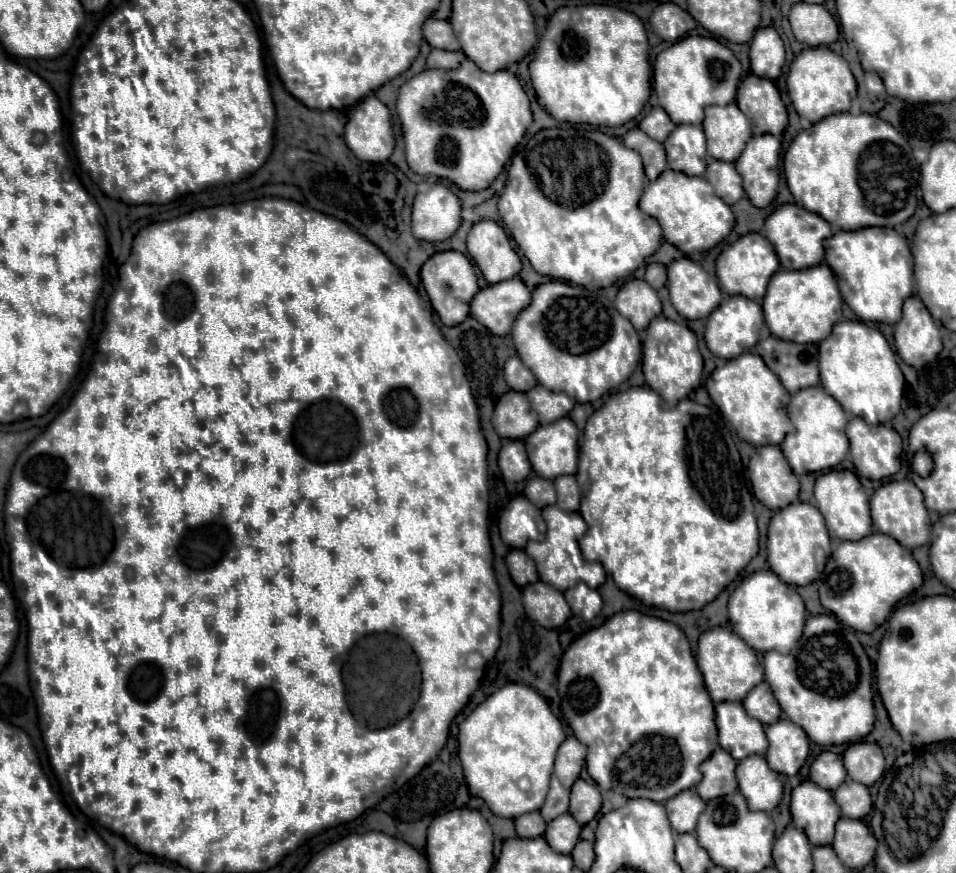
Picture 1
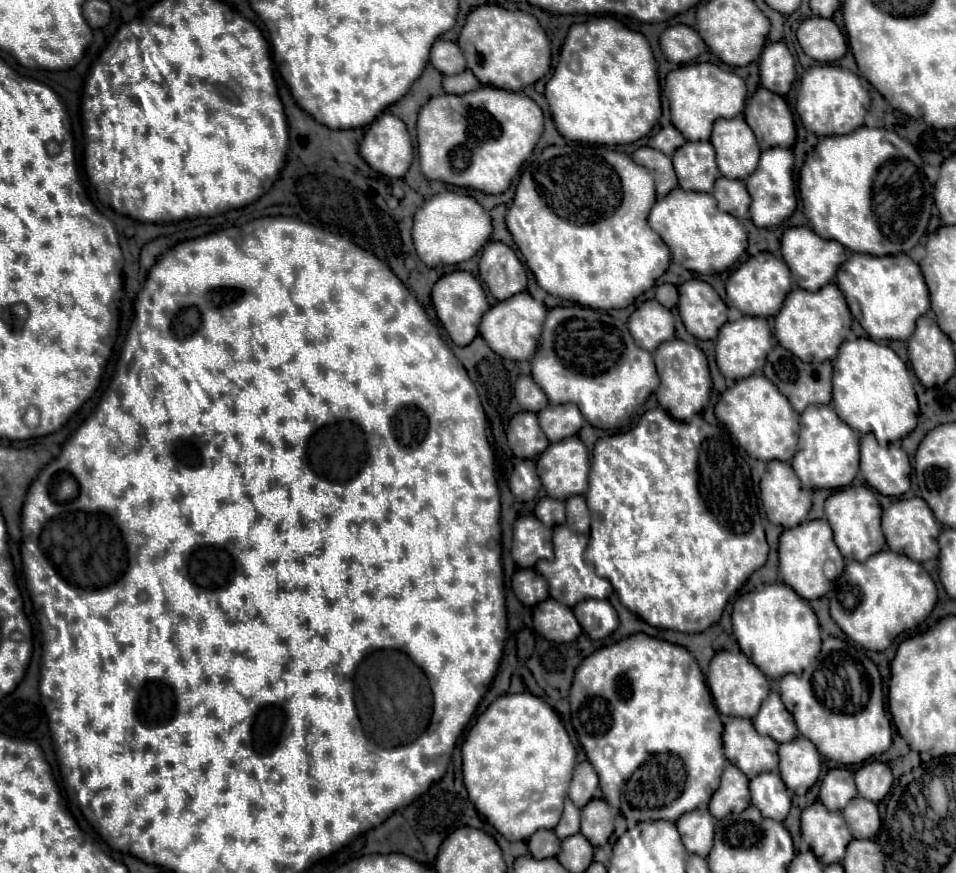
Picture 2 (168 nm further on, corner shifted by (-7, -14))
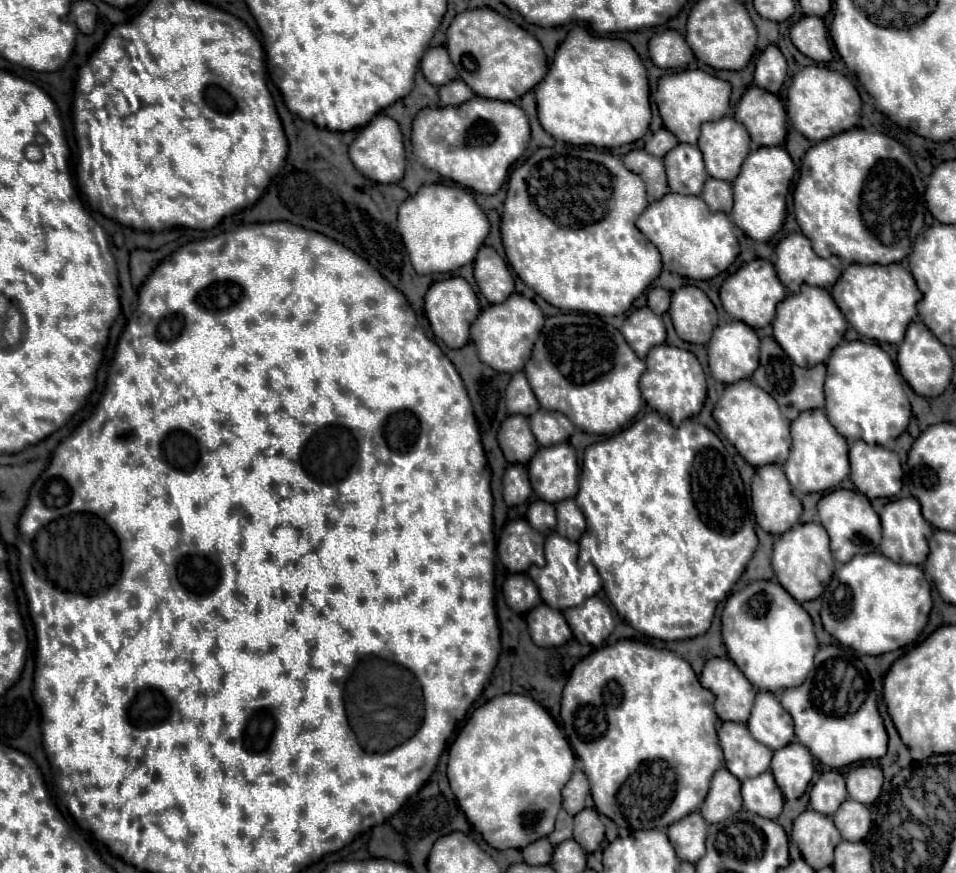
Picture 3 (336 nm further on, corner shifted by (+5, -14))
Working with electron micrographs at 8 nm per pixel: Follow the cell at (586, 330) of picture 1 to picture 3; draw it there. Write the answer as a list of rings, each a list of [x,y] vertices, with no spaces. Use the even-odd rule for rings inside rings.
[[[565,313],[545,321],[525,375],[543,409],[563,411],[585,433],[611,435],[639,413],[639,377],[645,369],[647,365],[627,347],[621,331],[591,313]]]

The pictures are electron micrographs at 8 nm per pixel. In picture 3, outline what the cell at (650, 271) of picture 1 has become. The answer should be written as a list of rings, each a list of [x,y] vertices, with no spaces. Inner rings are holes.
[[[655,287],[655,289],[651,289],[651,291],[649,291],[647,299],[649,299],[649,303],[647,303],[647,305],[651,307],[651,311],[655,311],[657,315],[663,315],[663,313],[667,313],[667,311],[669,311],[671,291],[661,289],[661,287]]]

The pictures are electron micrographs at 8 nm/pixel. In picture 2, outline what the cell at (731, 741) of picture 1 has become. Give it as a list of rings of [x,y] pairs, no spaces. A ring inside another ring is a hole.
[[[729,719],[723,731],[723,749],[725,757],[739,767],[749,779],[763,771],[775,771],[777,743],[759,735],[751,719]]]

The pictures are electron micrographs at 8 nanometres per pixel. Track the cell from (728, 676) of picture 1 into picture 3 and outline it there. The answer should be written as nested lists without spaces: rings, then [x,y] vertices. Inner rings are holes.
[[[709,659],[699,681],[715,693],[715,711],[721,721],[747,723],[757,691],[731,659]]]

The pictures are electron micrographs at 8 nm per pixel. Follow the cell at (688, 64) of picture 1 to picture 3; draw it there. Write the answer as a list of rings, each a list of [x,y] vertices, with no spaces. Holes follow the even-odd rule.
[[[687,69],[687,71],[663,75],[659,79],[655,101],[665,127],[679,139],[679,143],[695,145],[699,139],[701,123],[721,119],[729,111],[729,93],[731,93],[731,85],[727,81],[721,81],[701,69],[695,71]]]

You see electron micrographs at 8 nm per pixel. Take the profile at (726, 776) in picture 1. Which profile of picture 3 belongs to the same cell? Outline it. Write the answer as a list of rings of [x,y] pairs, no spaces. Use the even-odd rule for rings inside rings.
[[[725,767],[711,779],[709,795],[701,807],[701,815],[707,823],[721,823],[727,815],[735,815],[741,809],[741,781],[735,779]]]

